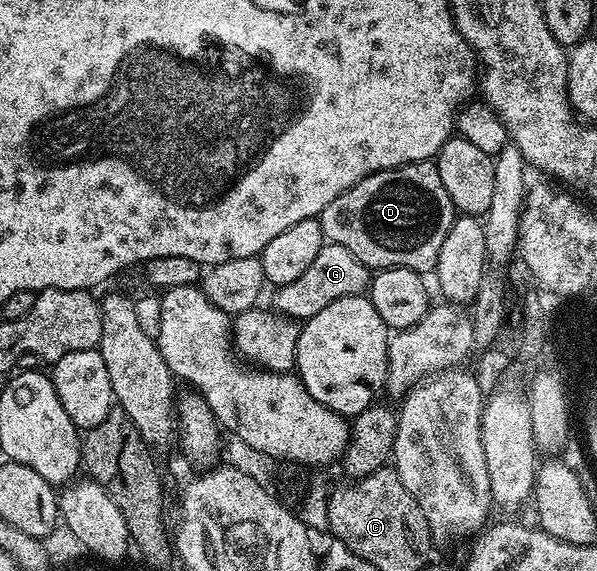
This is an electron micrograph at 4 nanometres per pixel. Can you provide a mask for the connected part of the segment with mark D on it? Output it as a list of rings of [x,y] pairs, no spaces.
[[[436,162],[405,163],[401,167],[392,167],[389,171],[377,171],[363,181],[359,181],[351,189],[344,191],[319,216],[321,228],[328,242],[343,245],[363,265],[370,269],[386,267],[402,267],[418,273],[432,272],[439,261],[439,249],[443,249],[443,241],[447,241],[447,233],[455,218],[455,208],[451,197],[447,197],[447,189],[443,189],[443,181],[439,181]]]

